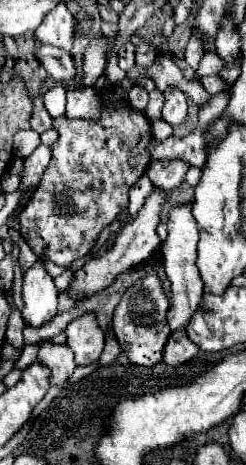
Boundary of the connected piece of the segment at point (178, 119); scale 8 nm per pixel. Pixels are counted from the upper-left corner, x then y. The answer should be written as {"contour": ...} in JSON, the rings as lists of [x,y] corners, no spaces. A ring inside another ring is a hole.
{"contour":[[[169,87],[163,91],[165,95],[165,105],[163,105],[163,119],[171,125],[177,127],[185,121],[187,117],[187,99],[185,93],[177,87]]]}

